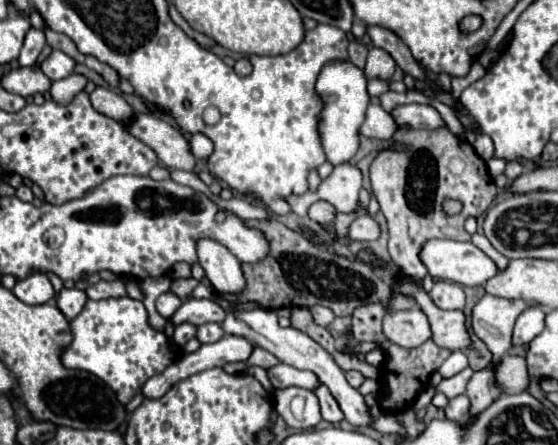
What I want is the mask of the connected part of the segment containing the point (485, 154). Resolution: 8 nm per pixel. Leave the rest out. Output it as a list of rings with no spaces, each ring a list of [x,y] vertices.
[[[480,134],[472,146],[478,156],[482,158],[482,160],[487,161],[488,158],[493,157],[494,144],[492,139],[487,134]]]

